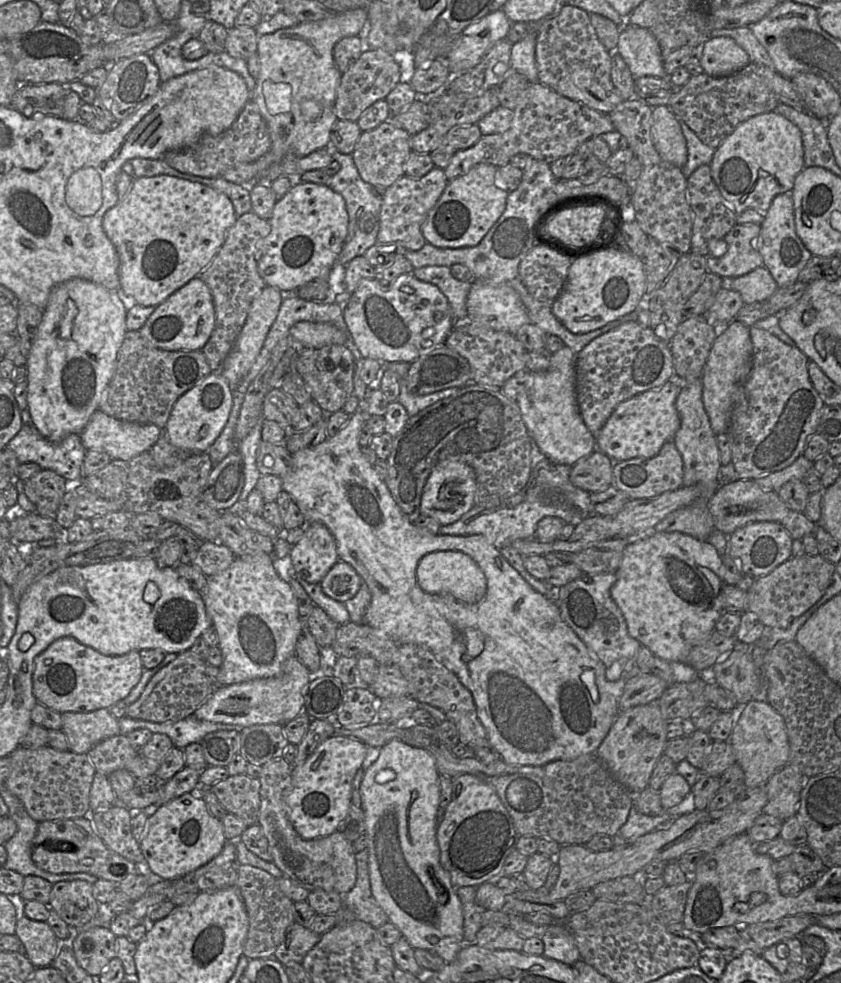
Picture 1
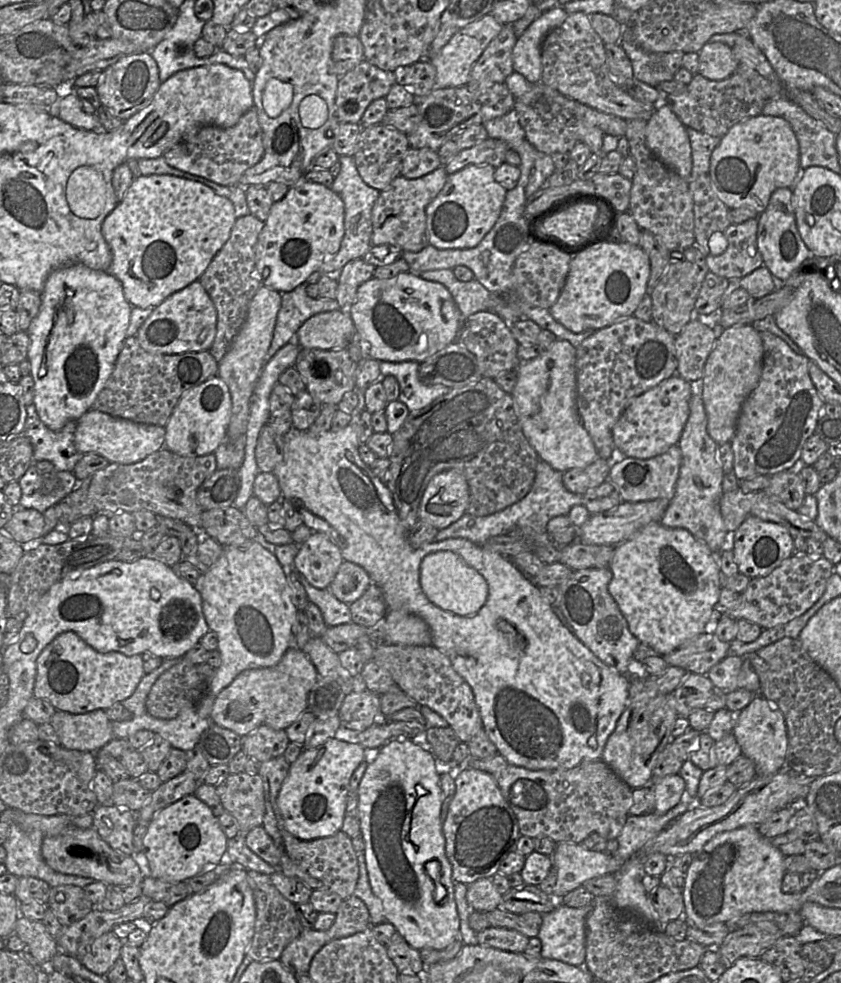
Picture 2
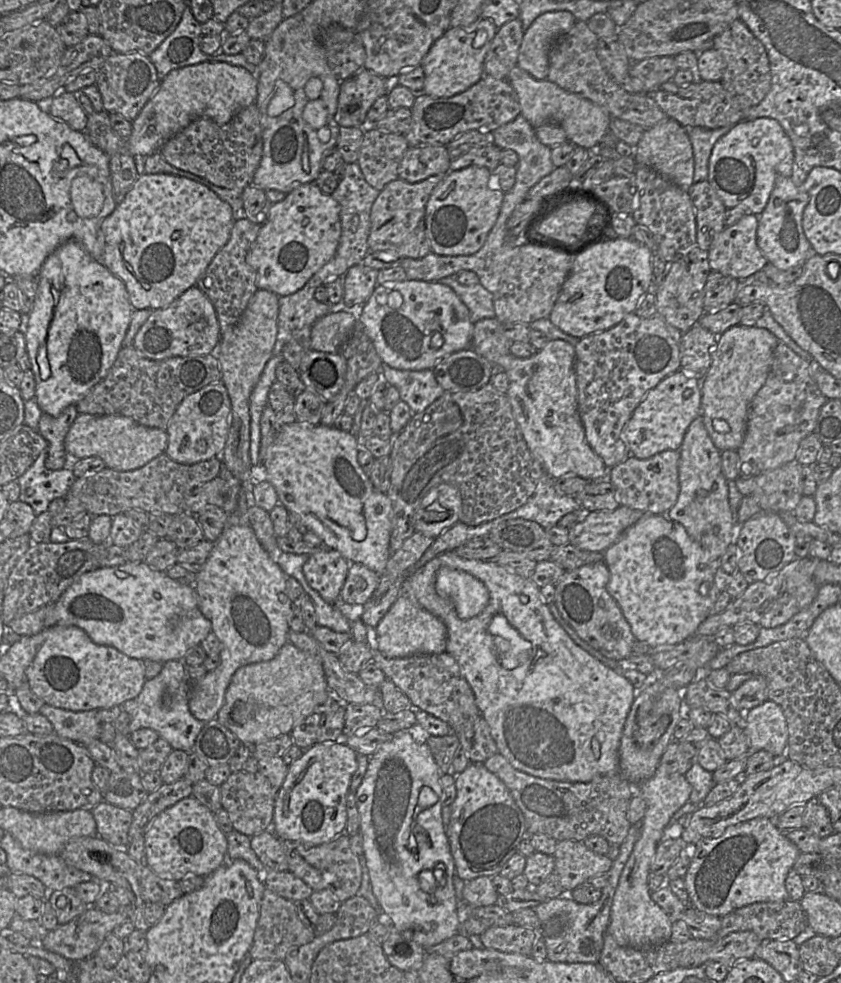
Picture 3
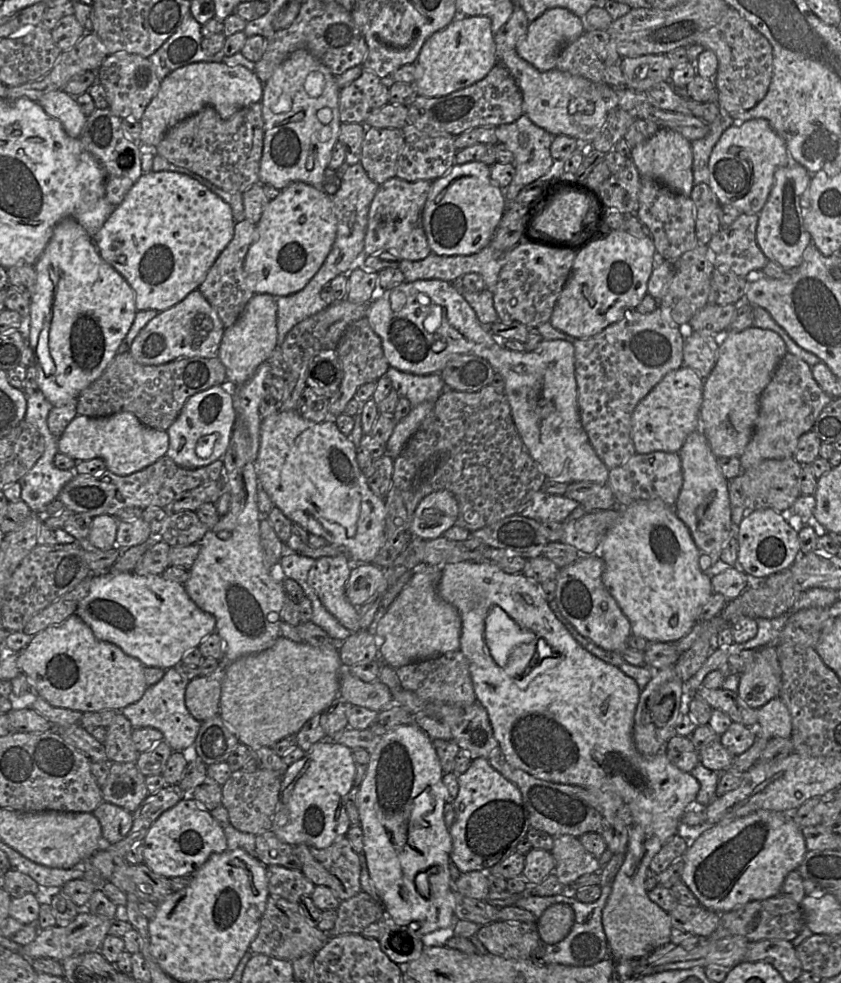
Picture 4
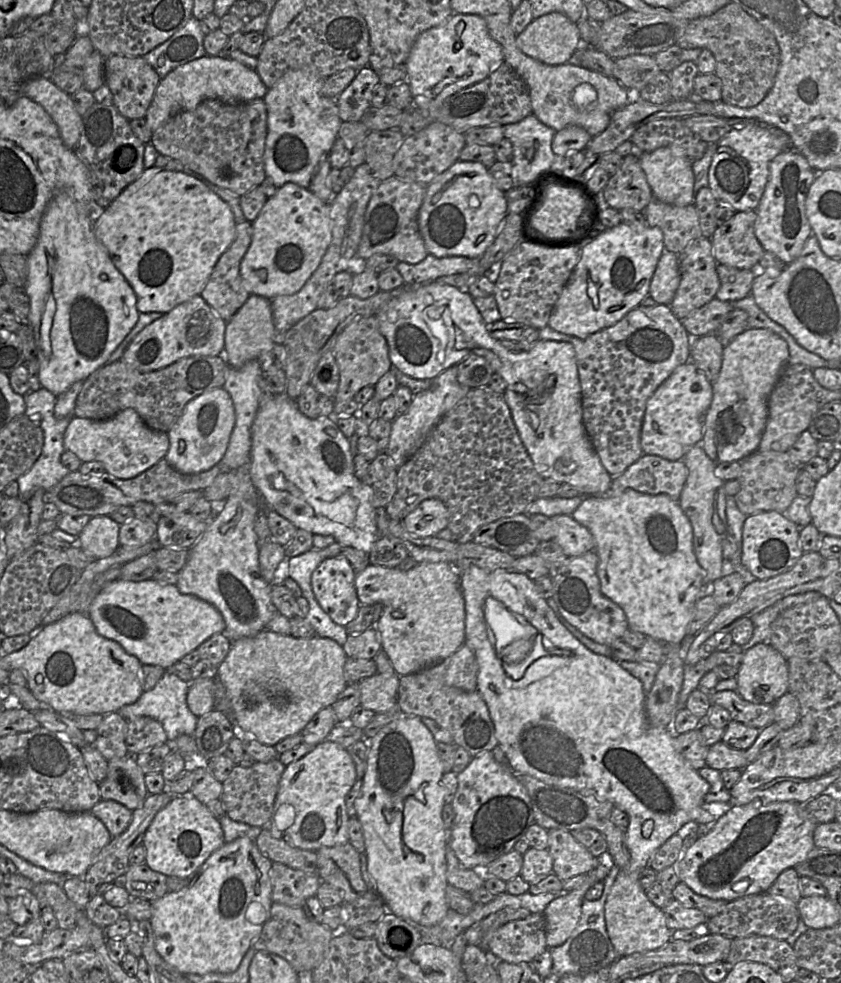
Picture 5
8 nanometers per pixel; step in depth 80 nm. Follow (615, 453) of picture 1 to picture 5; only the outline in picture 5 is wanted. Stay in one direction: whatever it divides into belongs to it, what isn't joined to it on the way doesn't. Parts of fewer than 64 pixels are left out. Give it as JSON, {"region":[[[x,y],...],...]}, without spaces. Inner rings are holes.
{"region":[[[692,361],[678,366],[646,402],[640,435],[643,453],[670,461],[683,460],[692,447],[701,445],[703,418],[712,398],[712,383]]]}

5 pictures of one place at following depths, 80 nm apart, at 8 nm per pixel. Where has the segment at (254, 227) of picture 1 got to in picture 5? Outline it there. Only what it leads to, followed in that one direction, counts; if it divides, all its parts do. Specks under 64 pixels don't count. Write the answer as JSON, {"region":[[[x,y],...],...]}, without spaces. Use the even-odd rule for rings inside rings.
{"region":[[[245,220],[236,224],[236,236],[234,241],[219,258],[201,293],[202,298],[225,322],[231,320],[251,295],[240,276],[240,264],[250,246],[251,239],[252,223]]]}

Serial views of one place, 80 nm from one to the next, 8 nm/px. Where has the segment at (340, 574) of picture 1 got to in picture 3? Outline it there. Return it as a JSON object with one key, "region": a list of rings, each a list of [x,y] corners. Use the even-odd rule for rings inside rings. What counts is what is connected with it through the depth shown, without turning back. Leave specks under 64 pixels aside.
{"region":[[[350,563],[340,600],[355,608],[362,607],[373,596],[380,575],[361,563]]]}

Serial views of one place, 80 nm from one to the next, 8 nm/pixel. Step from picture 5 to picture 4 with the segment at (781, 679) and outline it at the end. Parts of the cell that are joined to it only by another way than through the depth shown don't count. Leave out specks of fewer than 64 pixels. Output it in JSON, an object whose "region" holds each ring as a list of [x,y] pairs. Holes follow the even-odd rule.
{"region":[[[773,645],[761,647],[751,666],[740,675],[737,695],[751,708],[759,709],[778,697],[781,667]]]}

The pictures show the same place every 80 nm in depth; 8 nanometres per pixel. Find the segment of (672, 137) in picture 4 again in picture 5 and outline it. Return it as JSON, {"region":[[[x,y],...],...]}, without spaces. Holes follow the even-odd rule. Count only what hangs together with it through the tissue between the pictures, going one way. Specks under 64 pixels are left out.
{"region":[[[668,147],[638,152],[653,198],[678,207],[694,205],[694,173],[690,160],[675,156]]]}

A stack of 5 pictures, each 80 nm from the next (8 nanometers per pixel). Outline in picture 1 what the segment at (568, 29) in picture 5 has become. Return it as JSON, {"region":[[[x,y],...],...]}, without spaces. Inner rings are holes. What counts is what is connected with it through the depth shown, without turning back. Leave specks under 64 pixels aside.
{"region":[[[530,24],[526,36],[514,43],[511,48],[510,64],[512,70],[526,76],[530,83],[538,81],[535,49],[539,24]]]}

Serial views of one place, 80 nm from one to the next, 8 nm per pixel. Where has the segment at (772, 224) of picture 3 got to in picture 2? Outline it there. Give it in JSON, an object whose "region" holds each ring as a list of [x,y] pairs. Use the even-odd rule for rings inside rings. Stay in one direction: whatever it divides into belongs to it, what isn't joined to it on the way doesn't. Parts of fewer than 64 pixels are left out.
{"region":[[[778,188],[770,197],[767,208],[758,216],[757,247],[767,267],[778,282],[784,282],[809,256],[796,225],[790,188]]]}

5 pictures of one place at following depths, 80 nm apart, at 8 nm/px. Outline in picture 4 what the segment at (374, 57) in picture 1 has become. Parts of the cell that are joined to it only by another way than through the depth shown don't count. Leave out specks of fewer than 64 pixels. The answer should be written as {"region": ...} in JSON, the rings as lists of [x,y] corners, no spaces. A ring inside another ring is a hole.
{"region":[[[364,69],[359,78],[340,89],[339,113],[342,123],[364,123],[371,111],[371,101],[383,80]]]}

